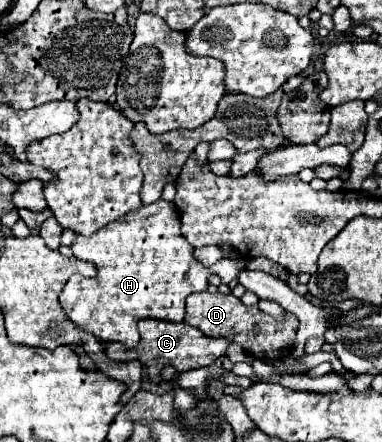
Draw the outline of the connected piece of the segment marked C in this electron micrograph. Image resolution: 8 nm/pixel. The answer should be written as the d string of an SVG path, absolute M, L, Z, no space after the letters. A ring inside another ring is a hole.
M142 319L138 323L138 329L140 329L140 343L136 349L128 349L122 343L110 343L106 345L106 355L116 363L140 361L142 365L146 365L152 383L162 381L160 371L166 365L172 365L178 373L198 369L198 367L208 367L218 357L226 355L226 349L230 345L230 339L210 339L202 335L202 331L198 331L196 327L190 327L188 323L166 323L166 321L156 321L156 319Z

